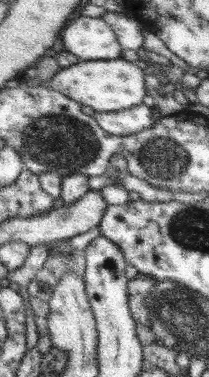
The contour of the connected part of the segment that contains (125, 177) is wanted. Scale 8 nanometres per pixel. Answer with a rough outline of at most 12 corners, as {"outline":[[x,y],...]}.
{"outline":[[109,165],[103,175],[115,187],[139,193],[143,201],[167,203],[171,191]]}

